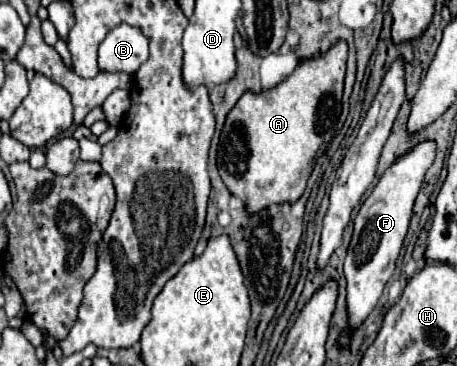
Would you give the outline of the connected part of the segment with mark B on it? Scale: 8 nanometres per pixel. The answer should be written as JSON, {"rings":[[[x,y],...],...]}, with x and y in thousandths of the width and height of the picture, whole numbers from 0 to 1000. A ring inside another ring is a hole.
{"rings":[[[256,68],[217,123],[217,194],[300,199],[326,156],[326,112],[300,74]]]}

